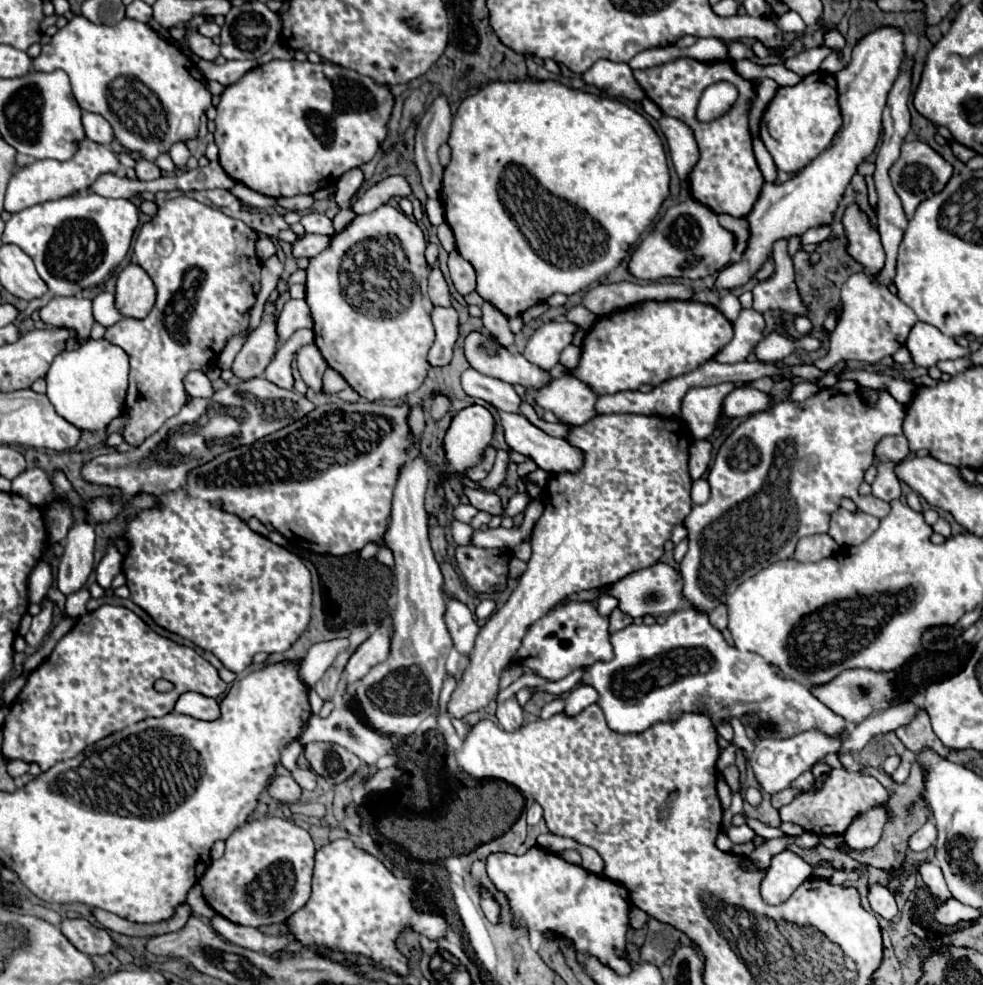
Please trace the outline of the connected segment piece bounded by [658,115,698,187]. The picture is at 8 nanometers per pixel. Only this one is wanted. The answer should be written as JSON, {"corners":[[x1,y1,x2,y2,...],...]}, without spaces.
{"corners":[[664,115,658,123,660,123,660,131,668,141,668,149,670,149,670,157,676,167,676,173,680,181,688,187,688,175,698,161,698,145,694,141,694,135,688,129,688,125,684,125,674,117]]}

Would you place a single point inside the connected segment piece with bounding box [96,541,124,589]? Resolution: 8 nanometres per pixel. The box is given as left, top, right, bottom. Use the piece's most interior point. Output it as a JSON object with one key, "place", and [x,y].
{"place":[111,565]}

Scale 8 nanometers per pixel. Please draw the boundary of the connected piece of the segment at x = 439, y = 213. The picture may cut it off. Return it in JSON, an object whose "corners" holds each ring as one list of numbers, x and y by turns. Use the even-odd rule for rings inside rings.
{"corners":[[428,199,424,211,426,211,426,215,428,215,428,219,430,219,432,225,440,225,440,223,444,221,444,207,442,207,440,201,436,201,436,199]]}

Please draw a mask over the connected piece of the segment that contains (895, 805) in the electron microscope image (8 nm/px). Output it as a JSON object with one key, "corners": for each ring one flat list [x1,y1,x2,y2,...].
{"corners":[[916,759,912,761,912,769,910,769,908,781,904,785,896,785,890,797,892,797,892,801,888,801,888,813,892,815,892,821,886,823,880,843,876,847,872,847,870,851,850,851,850,857,854,857,860,863,866,863,866,865,872,865,872,867,878,867,878,869,886,869,890,891,892,893,900,893,904,881,896,873,904,865,906,851,908,851,908,839,910,839,910,835,914,831,918,831,932,817,932,809,928,807,928,801,924,799,924,767,920,767,920,763,916,763]]}

